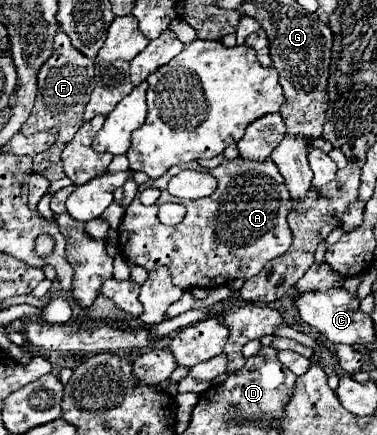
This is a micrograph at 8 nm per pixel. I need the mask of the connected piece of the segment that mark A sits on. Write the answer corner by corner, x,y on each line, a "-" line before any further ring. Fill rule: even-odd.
235,158
231,162
225,160
221,166
211,170
211,174
219,182
217,190
209,198
201,198
201,200
181,200
181,198
175,198
167,192
167,182
175,174
179,174
181,170
183,170
181,166
175,166
165,176
161,176
157,180
147,180
145,184
139,186
139,192
143,192
145,188
159,188
161,190
161,198
153,206
143,206
139,202
139,198
135,198
129,204
129,208
125,210
123,222
117,228
117,232
119,232
119,252
123,254
123,258
131,266
141,266
147,272
157,270
159,266
167,266
169,272
171,272
173,284
183,288
183,290
195,288
195,286
217,288
217,286
225,286
229,280
237,280
237,278
249,280
251,276
259,274
269,260
287,252
287,248
291,246
291,230
289,230
289,224
287,224
289,196
287,196
285,184
283,184
283,176
279,176
279,170
275,168
273,160
265,160
265,162
259,162
259,164
243,160
243,158
-
165,202
177,202
177,204
183,204
187,208
187,216
183,218
181,224
163,226
159,222
157,210

